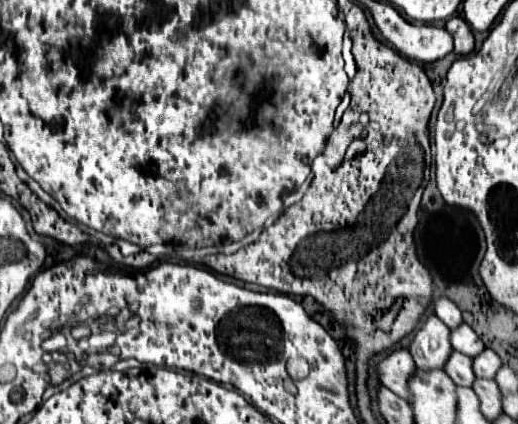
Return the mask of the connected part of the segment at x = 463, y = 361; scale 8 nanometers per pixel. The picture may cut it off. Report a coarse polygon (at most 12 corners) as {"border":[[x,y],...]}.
{"border":[[453,352],[445,372],[457,386],[473,386],[473,362]]}

